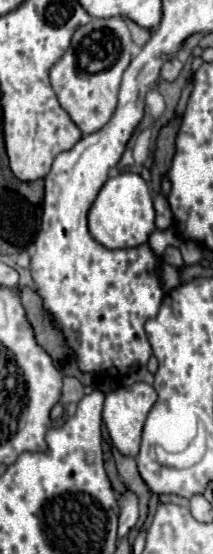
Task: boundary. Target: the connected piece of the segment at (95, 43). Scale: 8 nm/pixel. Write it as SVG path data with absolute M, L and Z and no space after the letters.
M92 18L74 32L70 48L50 68L50 86L82 134L98 132L112 118L122 74L132 60L130 48L130 32L122 18Z

